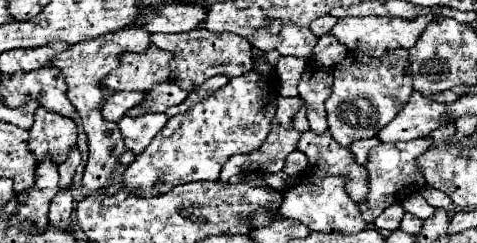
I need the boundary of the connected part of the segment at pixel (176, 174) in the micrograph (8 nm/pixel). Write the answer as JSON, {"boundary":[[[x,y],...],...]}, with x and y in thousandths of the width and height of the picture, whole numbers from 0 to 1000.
{"boundary":[[[537,288],[482,321],[470,362],[440,387],[428,420],[415,420],[390,461],[352,494],[302,634],[289,634],[285,658],[260,700],[260,774],[273,790],[294,790],[310,815],[314,798],[352,790],[373,757],[457,741],[474,650],[532,626],[558,576],[566,502],[579,469],[579,379],[583,370]]]}

